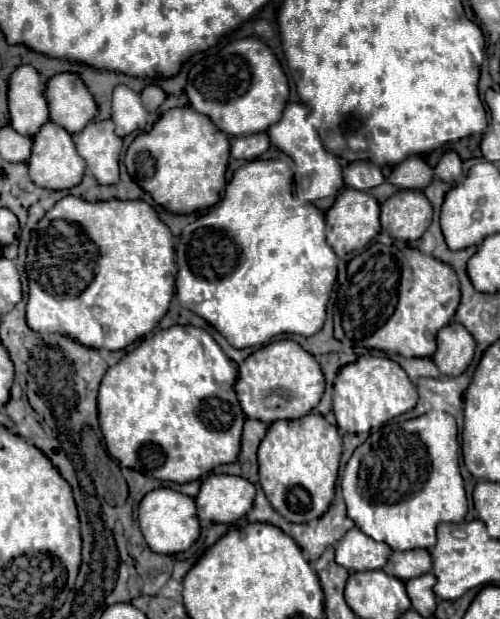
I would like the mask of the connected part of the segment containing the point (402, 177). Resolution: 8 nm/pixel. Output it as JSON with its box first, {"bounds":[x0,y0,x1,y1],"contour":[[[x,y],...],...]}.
{"bounds":[388,156,432,190],"contour":[[[408,156],[404,162],[394,166],[388,182],[402,190],[424,190],[432,176],[432,168],[420,156]]]}

